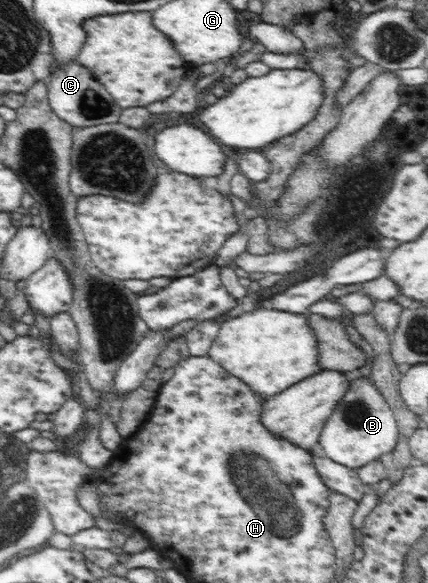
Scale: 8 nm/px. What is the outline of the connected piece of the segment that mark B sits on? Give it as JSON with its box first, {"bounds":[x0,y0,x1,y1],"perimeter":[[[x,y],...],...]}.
{"bounds":[318,370,400,470],"perimeter":[[[361,370],[351,375],[346,394],[323,427],[318,449],[328,459],[355,470],[393,451],[400,433],[400,426],[385,396],[375,386],[370,372]]]}

